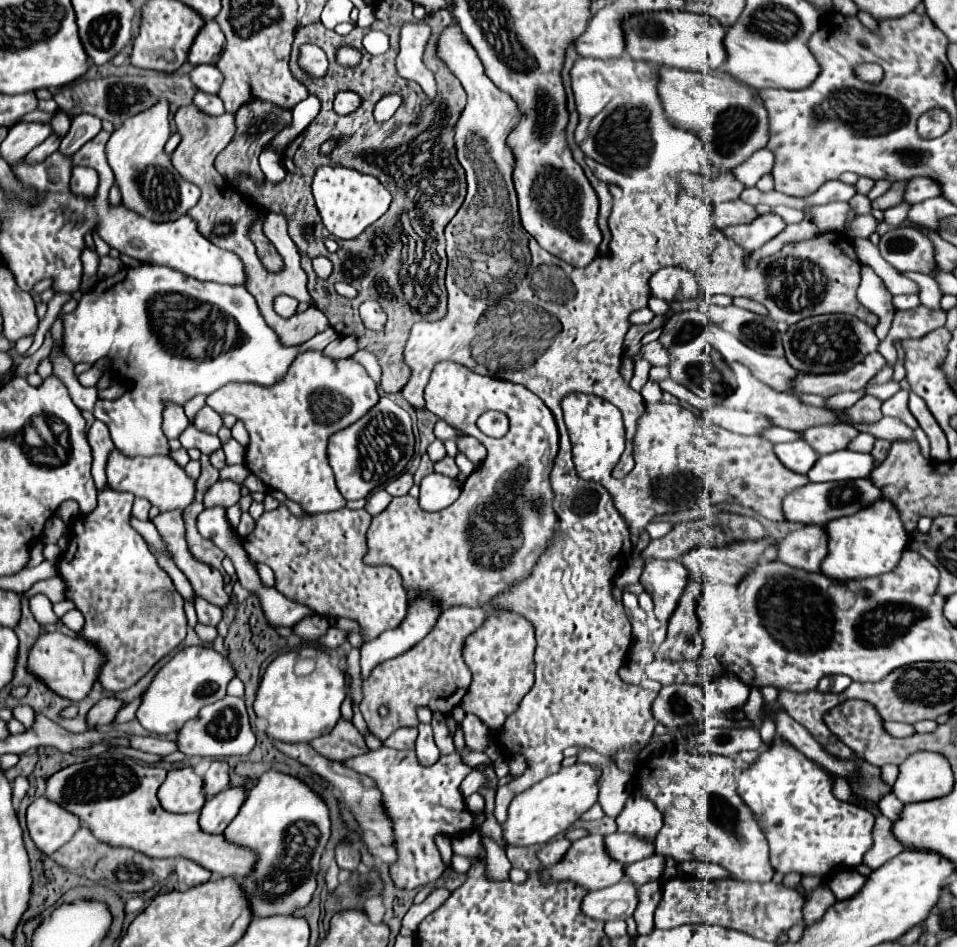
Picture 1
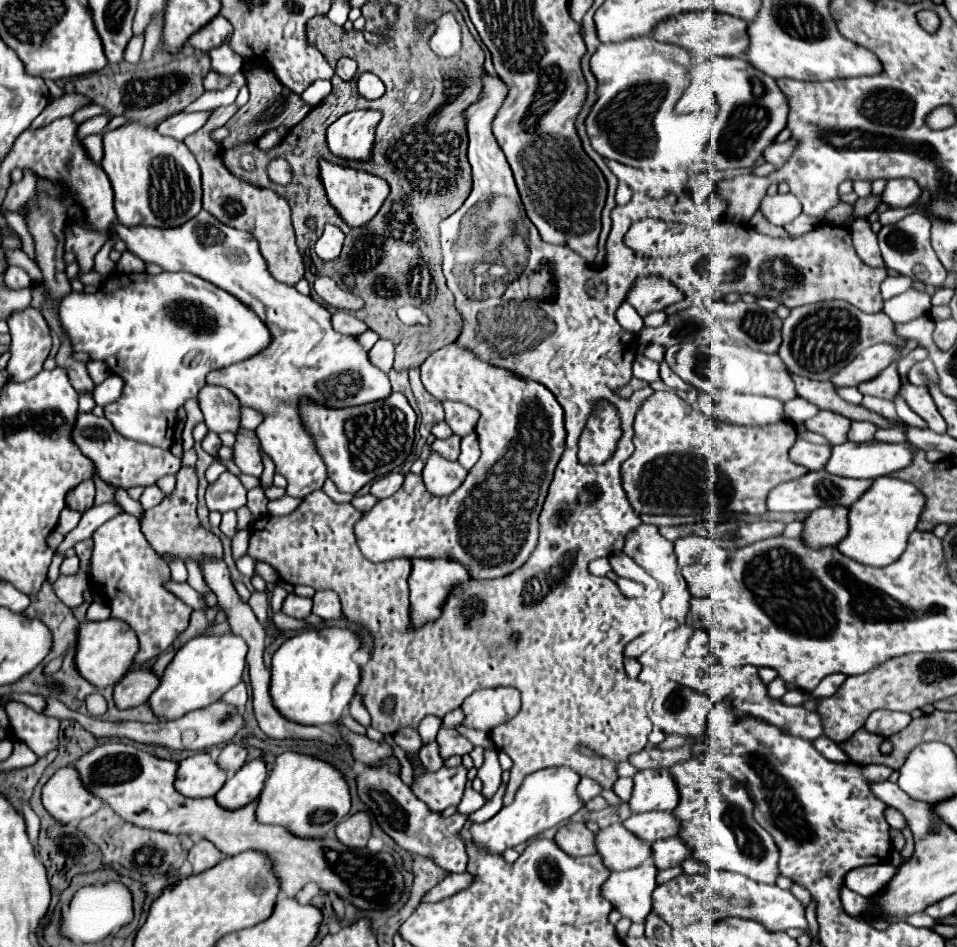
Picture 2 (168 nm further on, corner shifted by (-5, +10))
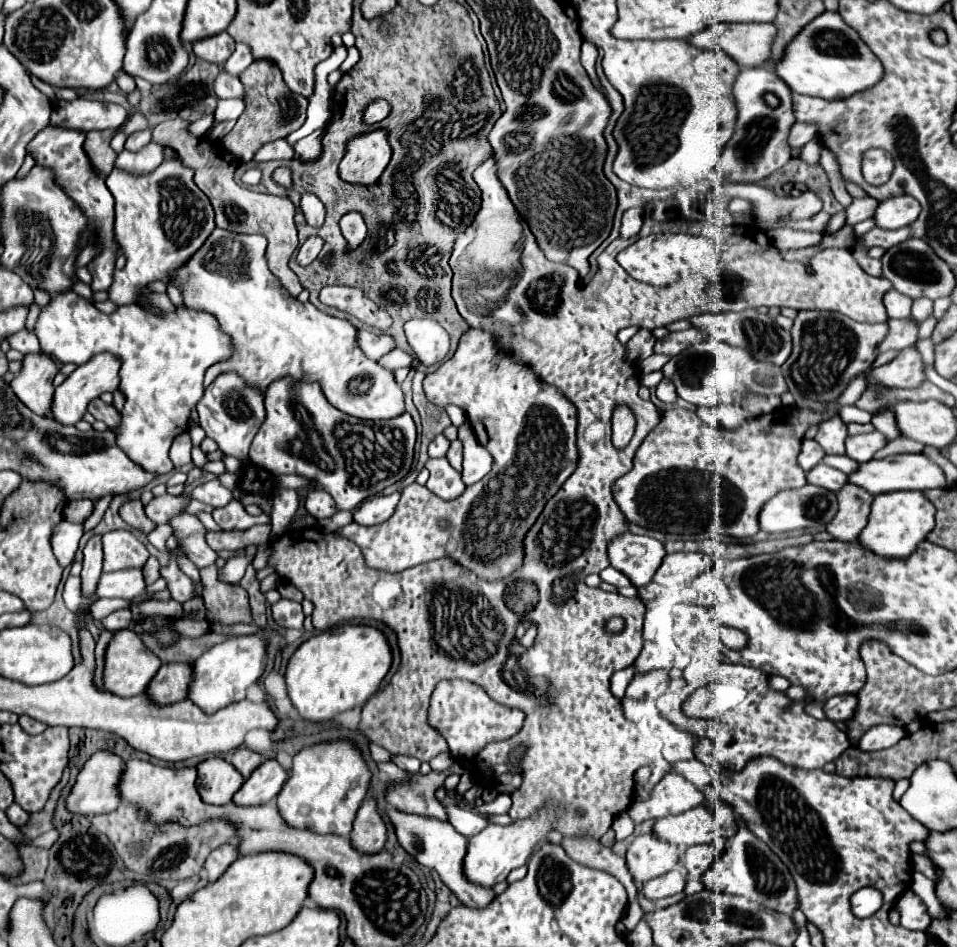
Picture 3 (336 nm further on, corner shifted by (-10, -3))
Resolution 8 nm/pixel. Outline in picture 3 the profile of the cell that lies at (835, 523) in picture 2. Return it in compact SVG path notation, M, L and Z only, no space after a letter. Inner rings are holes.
M845 485L837 493L837 499L839 499L839 513L827 525L827 533L835 541L853 543L857 541L861 529L867 525L873 495L855 485Z

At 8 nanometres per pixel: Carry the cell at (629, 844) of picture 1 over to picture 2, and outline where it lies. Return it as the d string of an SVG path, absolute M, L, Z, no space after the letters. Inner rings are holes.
M644 812L632 814L624 826L632 830L638 838L646 842L656 842L664 838L678 836L678 820L674 820L674 812Z

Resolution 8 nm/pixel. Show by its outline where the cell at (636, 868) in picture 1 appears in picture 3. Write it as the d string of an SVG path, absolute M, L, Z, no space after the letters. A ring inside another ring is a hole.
M719 837L707 845L697 845L697 847L689 847L685 849L685 853L681 855L681 865L687 871L687 877L699 879L701 873L715 861L715 857L723 851L725 847L725 839Z

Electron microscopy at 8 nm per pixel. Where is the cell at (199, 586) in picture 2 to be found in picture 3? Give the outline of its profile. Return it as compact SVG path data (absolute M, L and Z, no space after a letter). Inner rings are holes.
M160 524L149 533L147 536L148 541L155 546L157 549L167 552L170 555L170 558L176 561L176 555L173 554L173 550L170 550L166 547L166 539L173 533L173 529L168 524Z

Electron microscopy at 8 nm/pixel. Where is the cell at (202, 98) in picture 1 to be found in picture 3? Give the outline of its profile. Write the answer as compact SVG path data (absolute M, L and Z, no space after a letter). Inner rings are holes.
M219 73L213 83L215 95L219 99L243 99L245 101L245 87L239 81L239 77L231 77L229 73Z

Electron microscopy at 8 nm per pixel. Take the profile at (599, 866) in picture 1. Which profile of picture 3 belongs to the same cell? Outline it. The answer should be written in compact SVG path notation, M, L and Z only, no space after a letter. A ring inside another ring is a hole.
M653 833L637 837L629 845L625 853L625 861L631 871L633 881L639 881L639 883L659 877L675 867L683 869L685 885L689 879L693 879L693 877L686 878L687 871L679 861L679 849L675 845L667 845L665 841L659 841Z

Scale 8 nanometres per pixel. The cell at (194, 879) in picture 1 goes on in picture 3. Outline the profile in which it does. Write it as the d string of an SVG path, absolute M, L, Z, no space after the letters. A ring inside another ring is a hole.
M221 845L219 849L211 851L211 855L207 857L207 861L203 865L203 869L207 873L207 881L209 883L217 881L227 871L227 867L237 859L237 855L239 855L237 847L233 847L233 845Z

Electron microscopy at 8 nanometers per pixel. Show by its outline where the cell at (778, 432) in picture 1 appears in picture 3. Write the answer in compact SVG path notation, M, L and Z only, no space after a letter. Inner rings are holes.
M825 455L823 457L823 463L829 465L829 467L835 467L843 473L851 473L851 469L855 469L855 461L847 455Z

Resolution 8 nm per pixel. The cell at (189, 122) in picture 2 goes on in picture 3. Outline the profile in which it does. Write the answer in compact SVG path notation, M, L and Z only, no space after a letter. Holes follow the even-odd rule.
M219 99L214 112L214 124L227 119L237 120L245 109L241 99Z

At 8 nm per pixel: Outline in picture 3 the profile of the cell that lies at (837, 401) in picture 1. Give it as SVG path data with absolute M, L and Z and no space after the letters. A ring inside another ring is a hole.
M849 405L849 407L843 407L839 411L839 417L843 423L869 423L871 421L871 413L855 407L855 405Z

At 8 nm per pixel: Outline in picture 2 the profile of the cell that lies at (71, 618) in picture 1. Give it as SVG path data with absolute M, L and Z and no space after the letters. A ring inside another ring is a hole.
M92 602L86 614L86 620L108 620L110 618L110 608L106 604Z

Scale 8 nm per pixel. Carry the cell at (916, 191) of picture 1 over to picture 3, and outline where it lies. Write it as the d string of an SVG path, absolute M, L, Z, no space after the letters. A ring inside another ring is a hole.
M899 195L879 203L875 211L875 221L877 221L877 227L899 229L899 227L911 225L919 217L919 213L921 213L919 201L911 199L909 195Z

